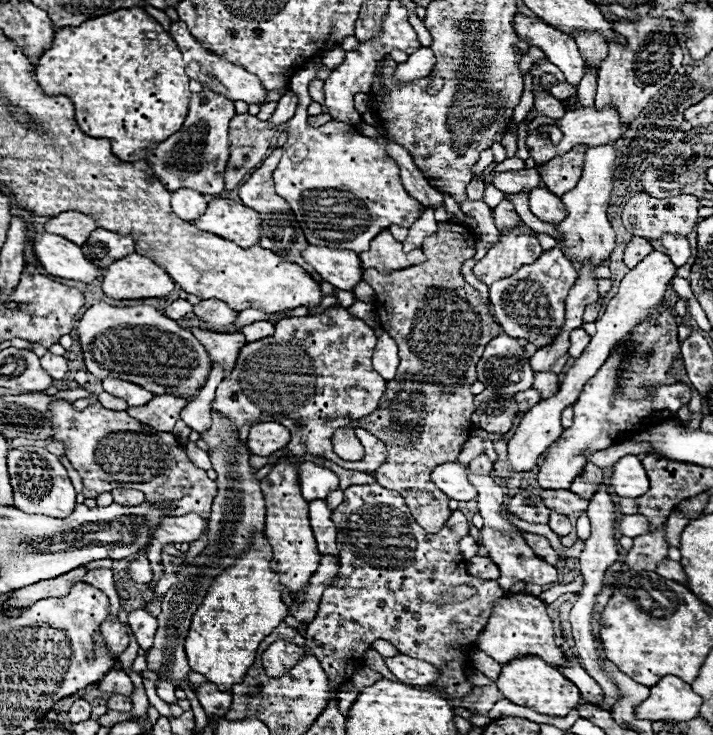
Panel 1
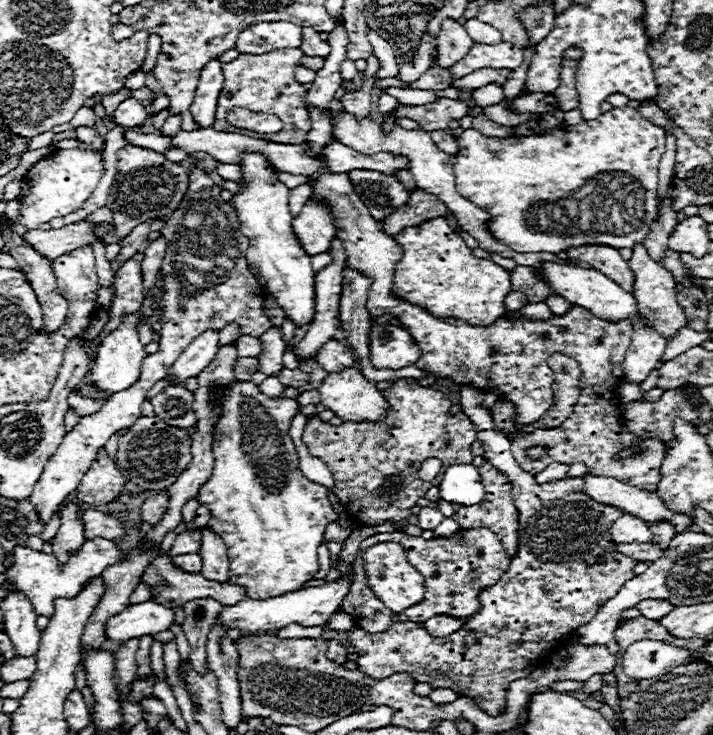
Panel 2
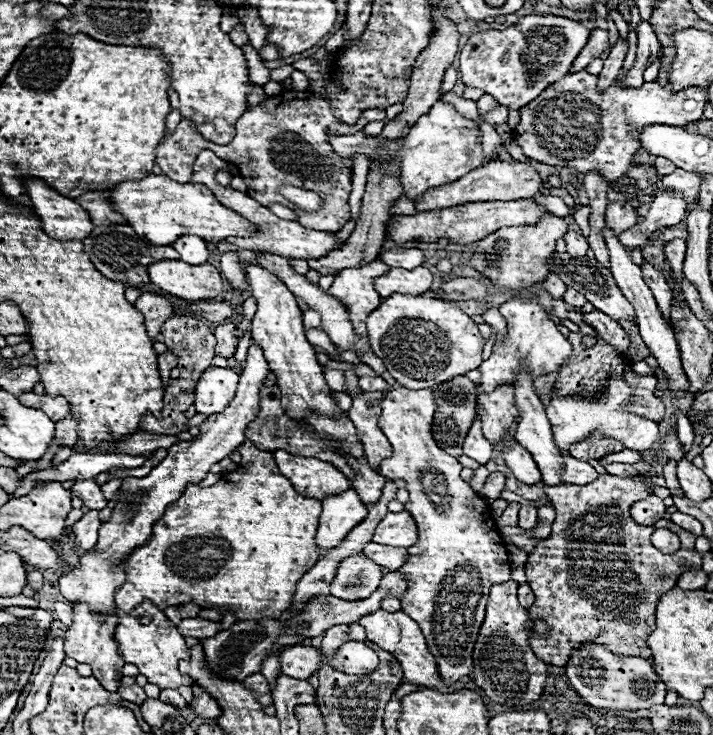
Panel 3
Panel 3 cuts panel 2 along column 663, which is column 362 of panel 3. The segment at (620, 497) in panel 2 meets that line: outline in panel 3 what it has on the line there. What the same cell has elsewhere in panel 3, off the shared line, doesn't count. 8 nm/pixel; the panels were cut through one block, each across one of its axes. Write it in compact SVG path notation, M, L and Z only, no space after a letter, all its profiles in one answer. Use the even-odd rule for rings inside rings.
M346 490L342 494L330 494L322 500L320 526L316 542L320 546L320 556L332 550L338 542L344 540L352 526L358 526L368 514L368 508L356 494L356 490Z

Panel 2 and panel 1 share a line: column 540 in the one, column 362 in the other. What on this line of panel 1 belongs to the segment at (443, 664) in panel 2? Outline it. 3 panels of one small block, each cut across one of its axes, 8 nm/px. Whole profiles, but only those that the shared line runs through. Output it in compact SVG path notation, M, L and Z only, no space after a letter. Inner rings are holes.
M360 484L344 490L344 502L332 512L332 520L338 528L338 538L336 538L340 550L340 570L336 576L338 580L334 580L332 586L324 590L320 608L314 620L306 628L306 646L320 660L332 690L336 692L342 682L352 678L352 674L362 666L364 652L370 650L374 640L382 638L388 640L392 646L396 646L398 652L436 666L438 668L438 680L434 686L436 690L446 692L452 698L468 696L474 684L468 682L468 676L464 674L462 668L470 666L470 652L476 648L476 638L480 636L490 618L492 604L498 598L502 598L506 592L500 590L496 580L472 578L466 572L466 560L458 548L458 542L464 536L468 536L466 516L460 510L454 510L444 528L438 534L430 534L412 518L400 494L386 490L380 484ZM382 506L390 506L390 512L366 512ZM460 584L474 586L478 594L466 602L442 604L442 606L434 604L434 598L446 592L446 588Z

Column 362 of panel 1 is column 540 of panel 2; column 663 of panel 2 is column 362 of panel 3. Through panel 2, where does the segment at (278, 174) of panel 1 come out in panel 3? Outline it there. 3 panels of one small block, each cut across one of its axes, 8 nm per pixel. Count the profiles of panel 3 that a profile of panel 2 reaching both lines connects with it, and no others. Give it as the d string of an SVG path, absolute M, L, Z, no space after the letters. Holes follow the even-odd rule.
M436 102L432 110L418 118L418 122L410 128L406 138L400 140L380 140L380 136L368 136L364 130L348 136L330 136L330 144L342 158L354 160L356 154L366 154L370 162L388 162L398 164L398 180L404 188L404 194L418 202L422 194L430 188L444 186L462 178L470 170L482 166L484 154L480 146L482 134L472 120L462 118L452 106L444 102Z

